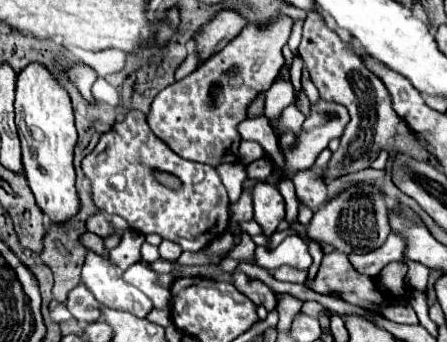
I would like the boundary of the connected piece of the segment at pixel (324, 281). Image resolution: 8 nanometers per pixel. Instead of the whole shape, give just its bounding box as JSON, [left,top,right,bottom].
[304,251,386,311]

